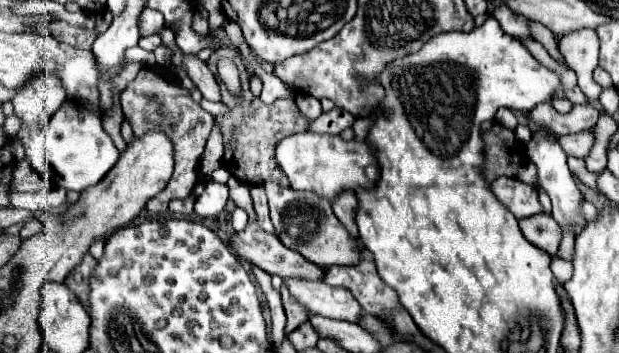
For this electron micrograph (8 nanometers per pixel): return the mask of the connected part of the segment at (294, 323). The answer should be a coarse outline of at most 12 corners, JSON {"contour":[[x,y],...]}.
{"contour":[[282,284],[284,310],[288,316],[286,334],[308,320],[308,312],[288,294]]}

